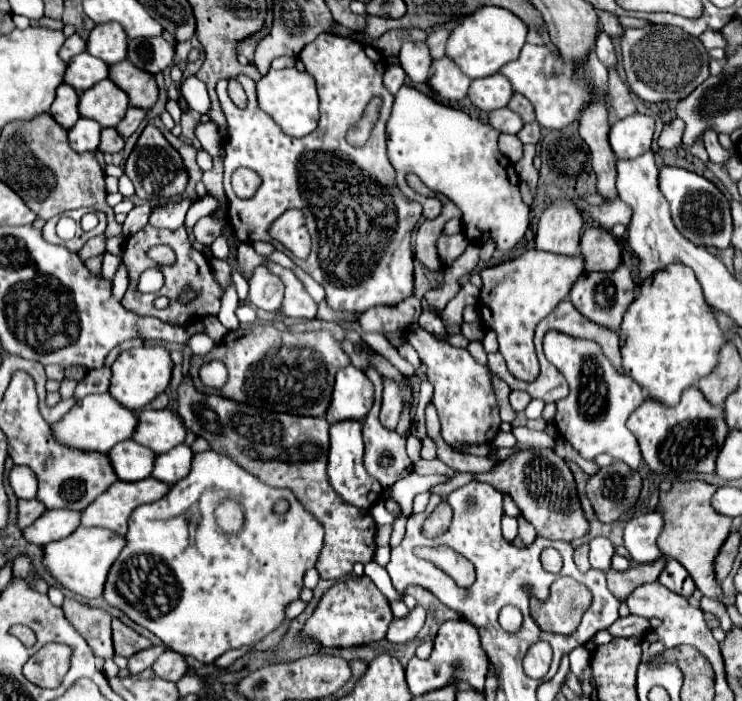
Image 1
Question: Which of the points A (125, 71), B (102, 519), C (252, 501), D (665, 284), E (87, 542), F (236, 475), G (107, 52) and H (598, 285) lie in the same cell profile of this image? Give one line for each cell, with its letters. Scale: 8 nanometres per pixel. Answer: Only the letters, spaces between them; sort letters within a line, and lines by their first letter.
A
B
C F
D
E
G
H

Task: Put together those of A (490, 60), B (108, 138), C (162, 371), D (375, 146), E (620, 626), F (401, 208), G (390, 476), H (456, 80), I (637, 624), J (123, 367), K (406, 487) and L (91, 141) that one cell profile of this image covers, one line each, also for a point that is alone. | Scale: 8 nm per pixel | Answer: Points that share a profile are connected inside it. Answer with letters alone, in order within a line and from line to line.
A
B
C J
D F
E I
G
H
K
L

